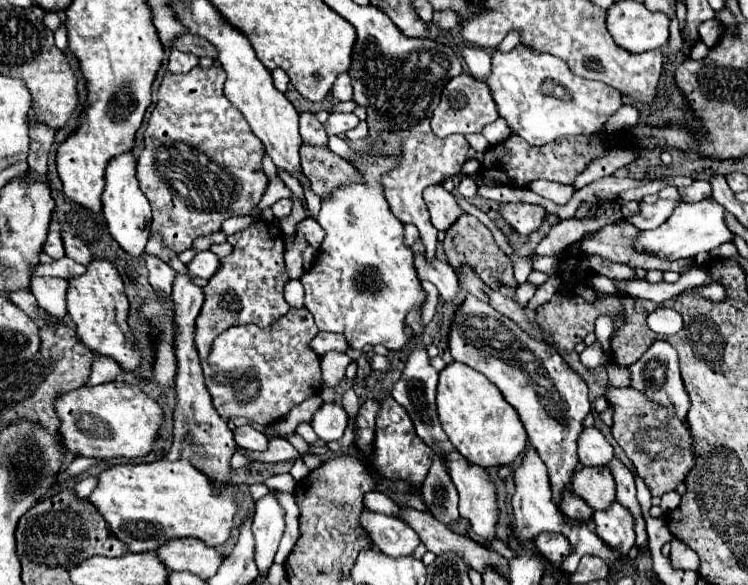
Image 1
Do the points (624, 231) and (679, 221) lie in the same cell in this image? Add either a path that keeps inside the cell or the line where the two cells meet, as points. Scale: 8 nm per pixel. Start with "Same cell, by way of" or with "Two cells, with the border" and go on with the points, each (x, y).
Two cells, with the border (641, 231), (641, 234), (638, 236), (638, 239), (635, 243), (636, 248), (638, 250), (645, 250), (647, 253), (657, 254)

